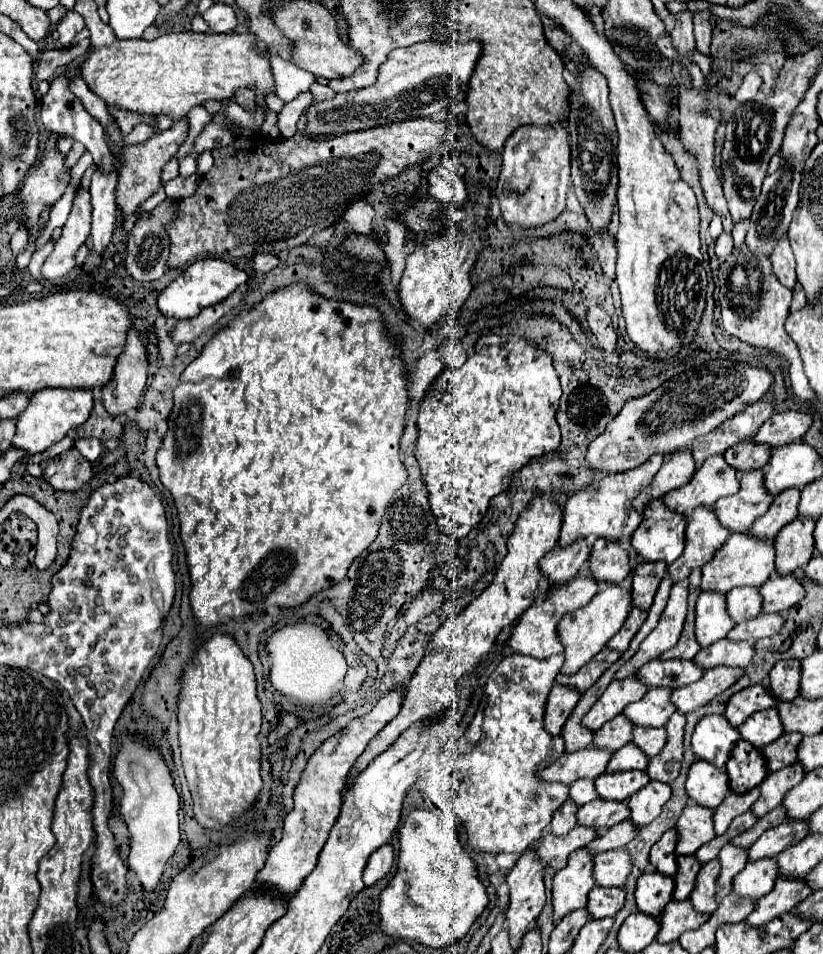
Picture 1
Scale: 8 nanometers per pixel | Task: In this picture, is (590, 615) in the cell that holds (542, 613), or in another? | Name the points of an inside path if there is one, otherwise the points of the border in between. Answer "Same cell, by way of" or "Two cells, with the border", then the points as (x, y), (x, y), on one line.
Two cells, with the border (560, 642), (557, 636), (558, 623), (568, 613), (573, 613), (576, 609), (581, 609), (588, 605), (592, 597), (601, 590)

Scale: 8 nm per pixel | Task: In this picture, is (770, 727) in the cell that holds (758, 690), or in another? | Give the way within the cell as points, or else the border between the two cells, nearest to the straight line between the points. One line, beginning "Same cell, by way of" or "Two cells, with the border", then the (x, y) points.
Two cells, with the border (737, 728), (756, 711), (777, 707)

